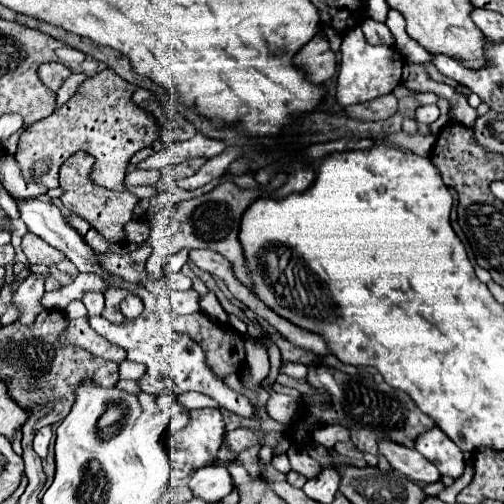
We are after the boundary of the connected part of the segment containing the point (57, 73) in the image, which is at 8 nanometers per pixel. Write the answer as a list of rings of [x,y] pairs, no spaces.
[[[45,63],[39,67],[39,79],[43,81],[43,85],[47,89],[51,89],[53,93],[59,91],[59,87],[63,85],[63,81],[71,75],[69,67],[65,67],[63,63]]]

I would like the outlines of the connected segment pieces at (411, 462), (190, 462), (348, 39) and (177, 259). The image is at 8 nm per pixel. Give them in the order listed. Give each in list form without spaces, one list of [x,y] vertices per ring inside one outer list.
[[[381,439],[379,441],[379,453],[387,457],[393,469],[401,471],[413,481],[423,481],[423,483],[435,483],[441,479],[439,471],[431,461],[427,461],[415,447],[405,447],[397,445],[395,441]]]
[[[211,407],[193,409],[189,425],[175,433],[175,441],[173,441],[173,449],[171,449],[171,463],[173,463],[171,485],[181,485],[183,481],[187,481],[187,477],[195,469],[205,467],[217,455],[217,451],[223,443],[223,433],[225,433],[225,423],[221,419],[219,409],[211,409]]]
[[[361,26],[354,27],[343,36],[341,43],[341,65],[339,65],[339,79],[337,79],[337,105],[355,105],[365,103],[375,97],[391,93],[399,81],[401,81],[401,69],[403,69],[403,55],[397,49],[391,49],[387,45],[369,45],[364,39]]]
[[[177,251],[177,253],[169,259],[169,263],[165,265],[165,271],[167,271],[167,273],[179,273],[181,267],[185,265],[187,257],[189,257],[189,251]]]

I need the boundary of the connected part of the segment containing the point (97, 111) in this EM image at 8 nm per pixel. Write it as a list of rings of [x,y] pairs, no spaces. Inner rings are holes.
[[[105,69],[89,77],[59,111],[33,123],[27,131],[21,133],[15,153],[21,175],[27,181],[35,181],[47,189],[55,189],[59,185],[57,173],[61,163],[77,151],[85,151],[97,159],[99,172],[91,174],[96,185],[107,189],[133,189],[125,187],[123,183],[129,159],[139,149],[151,145],[161,133],[159,121],[149,111],[131,101],[137,89],[137,85],[125,81],[113,69]]]

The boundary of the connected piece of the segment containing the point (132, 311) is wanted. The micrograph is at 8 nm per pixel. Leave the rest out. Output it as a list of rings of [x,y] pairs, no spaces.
[[[129,295],[127,299],[121,301],[121,313],[129,319],[135,319],[143,313],[143,301],[137,295]]]

